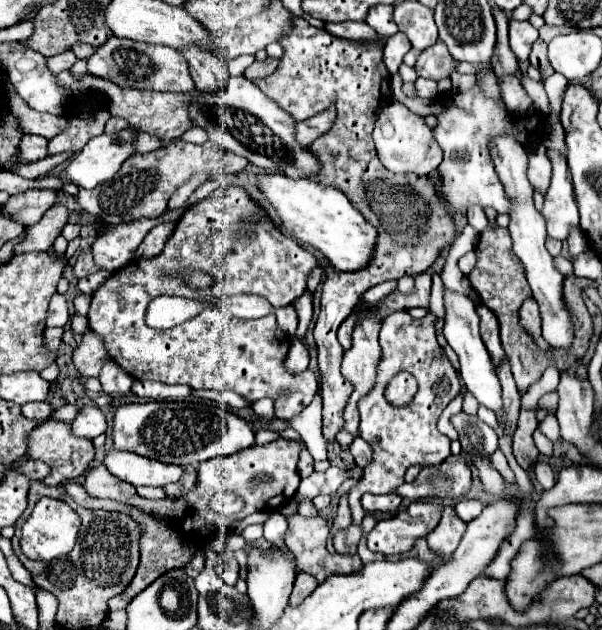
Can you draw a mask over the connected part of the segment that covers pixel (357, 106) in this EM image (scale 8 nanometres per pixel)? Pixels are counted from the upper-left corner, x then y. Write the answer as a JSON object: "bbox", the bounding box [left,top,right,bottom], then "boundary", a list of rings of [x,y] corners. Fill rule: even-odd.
{"bbox":[254,16,456,444],"boundary":[[[294,16],[292,28],[280,38],[284,56],[274,74],[254,80],[254,84],[282,108],[290,110],[297,122],[320,114],[330,108],[336,98],[338,118],[334,130],[326,132],[310,150],[322,160],[318,180],[322,184],[336,186],[358,208],[364,218],[378,228],[378,246],[370,266],[358,272],[336,272],[332,266],[326,270],[322,286],[322,308],[314,326],[314,340],[318,344],[318,364],[322,372],[322,434],[326,442],[336,444],[336,434],[344,428],[344,408],[352,394],[352,384],[340,374],[342,346],[336,340],[338,326],[352,314],[358,298],[372,286],[384,280],[398,280],[402,276],[416,276],[426,272],[438,258],[444,246],[450,246],[456,228],[446,204],[434,192],[432,182],[426,176],[416,174],[390,174],[378,162],[372,130],[378,112],[392,98],[390,74],[382,62],[382,44],[356,44],[344,42],[326,30],[310,26],[304,18]]]}

